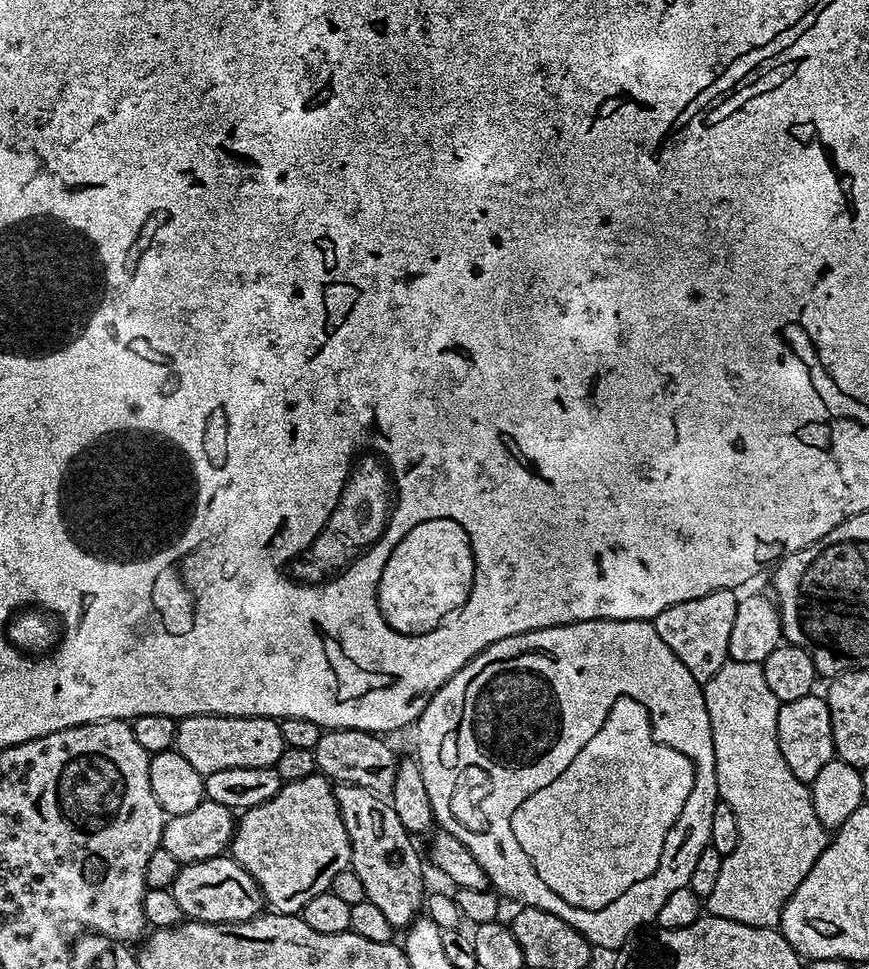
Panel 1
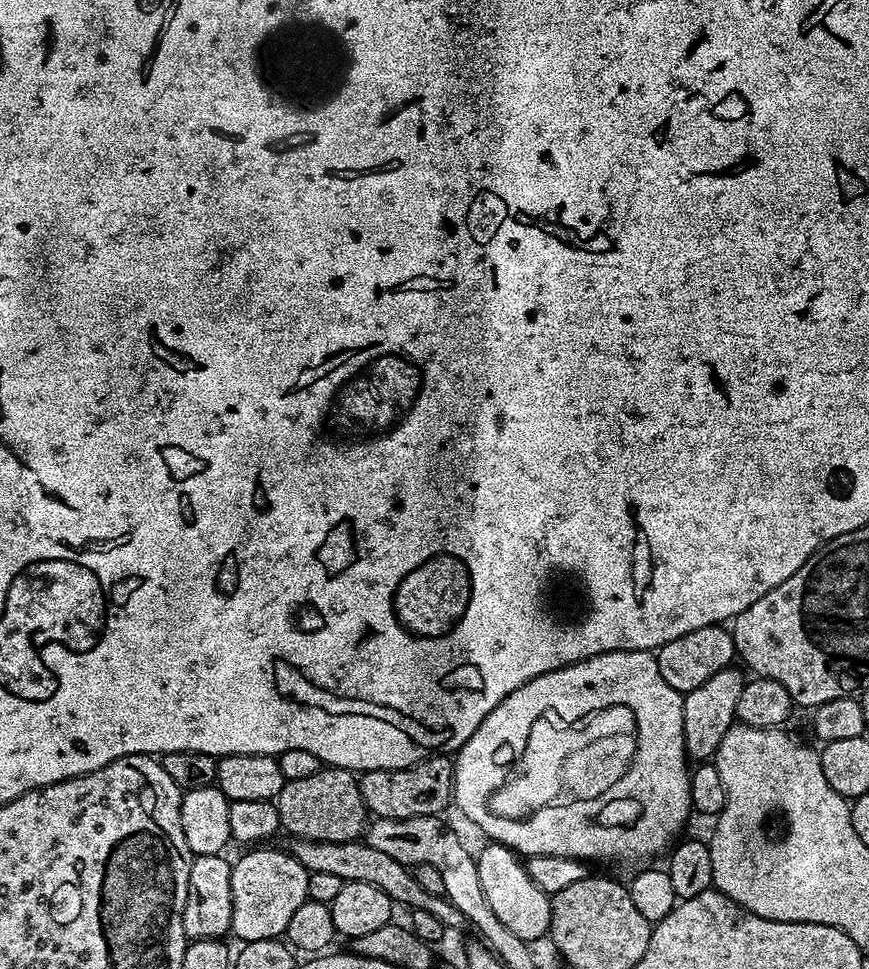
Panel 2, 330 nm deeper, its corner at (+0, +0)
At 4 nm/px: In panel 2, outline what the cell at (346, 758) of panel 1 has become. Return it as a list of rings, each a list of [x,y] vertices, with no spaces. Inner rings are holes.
[[[433,754],[417,764],[411,764],[409,768],[383,768],[382,770],[370,770],[359,773],[360,793],[362,802],[368,807],[373,817],[381,820],[409,820],[410,818],[422,818],[423,816],[440,816],[447,804],[454,800],[452,791],[452,774],[454,764],[447,755]]]

